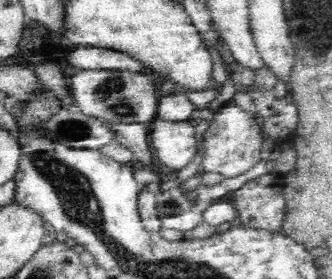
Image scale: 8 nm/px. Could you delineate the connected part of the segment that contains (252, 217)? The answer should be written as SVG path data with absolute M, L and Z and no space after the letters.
M269 173L245 183L241 189L233 191L229 198L239 215L240 225L257 229L263 228L272 232L281 231L286 213L285 197L281 193L283 185L283 183L279 183L279 179L275 179L273 173Z

